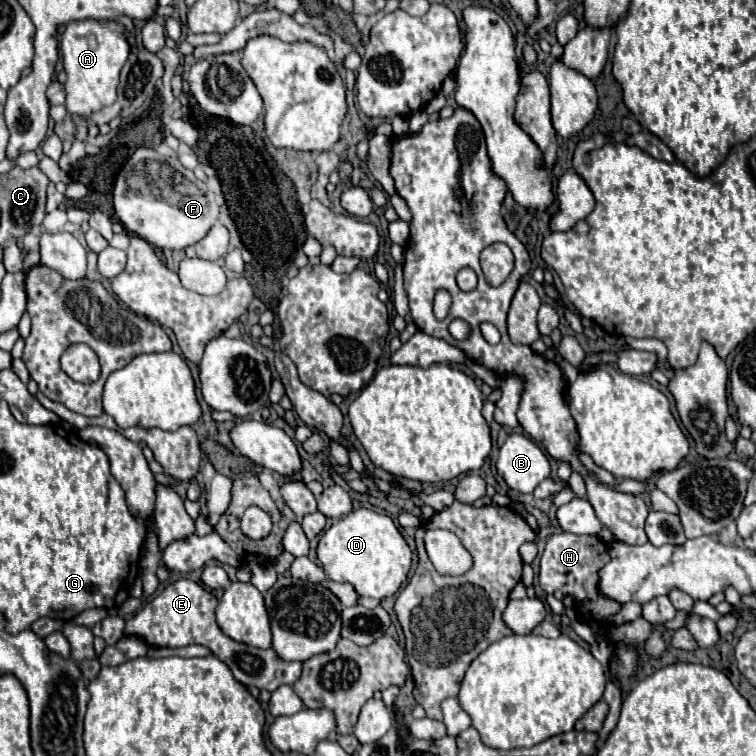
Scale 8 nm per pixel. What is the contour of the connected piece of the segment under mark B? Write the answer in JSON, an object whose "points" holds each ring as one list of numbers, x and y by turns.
{"points":[[510,434,506,438,496,468,512,490,524,494,530,494,552,470,542,448,524,434]]}

